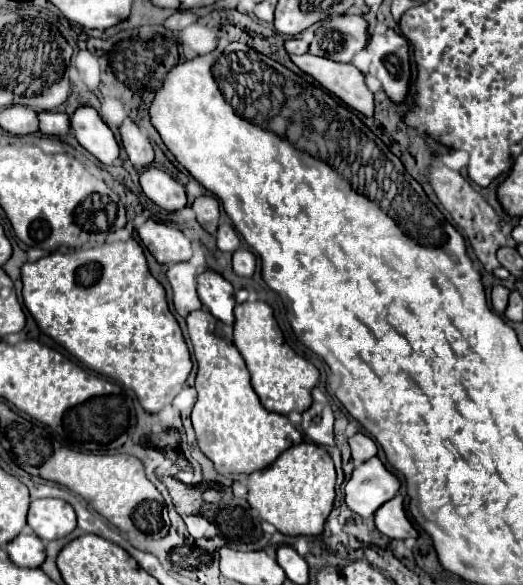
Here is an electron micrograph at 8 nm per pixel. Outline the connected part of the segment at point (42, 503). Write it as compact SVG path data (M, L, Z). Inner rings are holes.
M60 498L32 500L27 524L20 534L36 534L44 542L68 536L76 528L74 508Z

